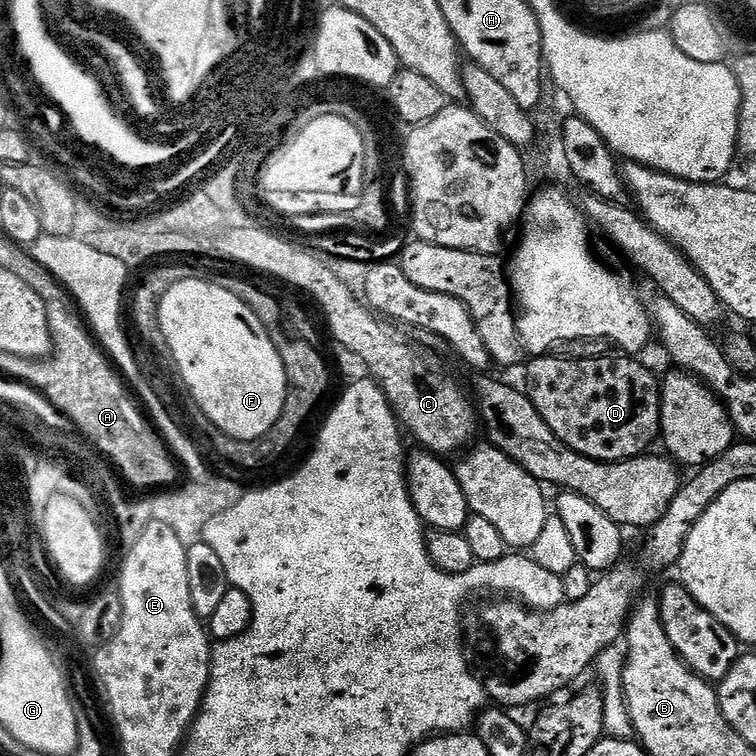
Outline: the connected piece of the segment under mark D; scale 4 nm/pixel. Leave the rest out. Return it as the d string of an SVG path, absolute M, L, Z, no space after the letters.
M545 354L529 359L528 364L528 388L526 395L532 400L532 405L538 410L538 414L550 426L552 433L558 437L568 448L572 448L578 454L582 454L591 460L602 460L611 462L614 460L629 460L635 456L643 456L649 451L652 443L657 443L660 436L660 390L658 380L655 380L642 365L639 359L628 354L615 354L616 356L588 356L585 360L567 360L564 356L552 356L556 354Z

